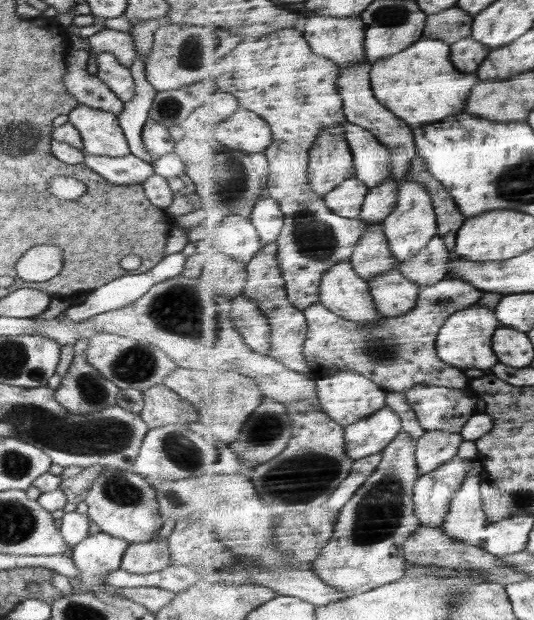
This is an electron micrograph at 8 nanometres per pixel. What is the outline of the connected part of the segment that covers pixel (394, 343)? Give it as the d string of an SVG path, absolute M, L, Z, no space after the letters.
M447 278L434 285L423 285L421 289L419 304L409 314L403 316L384 317L380 322L372 322L372 324L363 324L355 322L347 318L343 318L335 311L330 310L322 303L309 307L304 313L307 315L310 324L310 333L304 355L309 359L313 378L327 378L340 372L354 370L371 378L381 388L389 392L407 392L417 385L433 385L438 387L456 388L466 390L470 393L470 397L474 397L478 401L478 412L483 413L487 410L487 402L479 398L476 392L471 390L471 379L465 370L457 366L453 366L445 362L439 352L436 350L437 342L440 338L441 329L444 328L447 321L455 312L465 310L473 304L477 304L483 298L483 292L477 286L471 286L469 282L463 280L455 280L455 278Z

